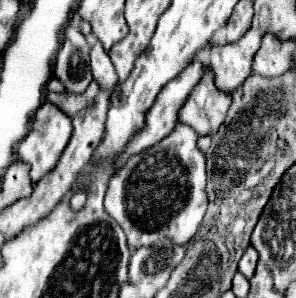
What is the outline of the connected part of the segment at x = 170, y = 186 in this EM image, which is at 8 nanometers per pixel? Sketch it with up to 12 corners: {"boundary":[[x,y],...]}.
{"boundary":[[177,122],[111,178],[131,250],[185,244],[209,206],[199,134]]}

